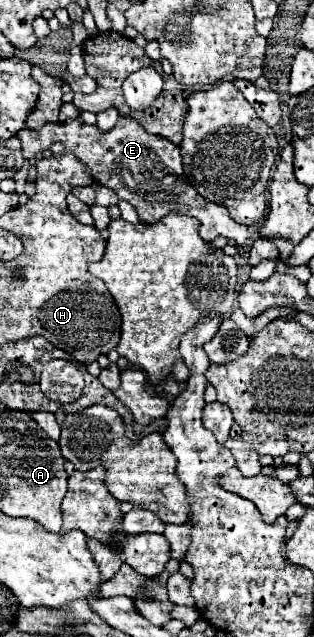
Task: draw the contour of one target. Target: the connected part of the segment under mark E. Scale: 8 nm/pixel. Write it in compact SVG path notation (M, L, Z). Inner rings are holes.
M70 118L58 124L48 124L40 130L20 130L16 134L22 142L24 160L32 160L42 156L44 150L50 150L52 144L62 144L66 150L74 152L74 156L84 162L94 178L94 182L114 190L118 198L130 202L140 222L154 224L170 212L194 216L200 220L200 236L204 240L214 240L216 236L226 236L236 244L244 244L248 240L248 226L238 224L230 218L228 208L208 202L200 196L192 184L184 178L182 170L182 154L180 148L166 138L148 134L134 118L118 118L116 126L110 132L102 132L96 124L86 124L80 118Z

